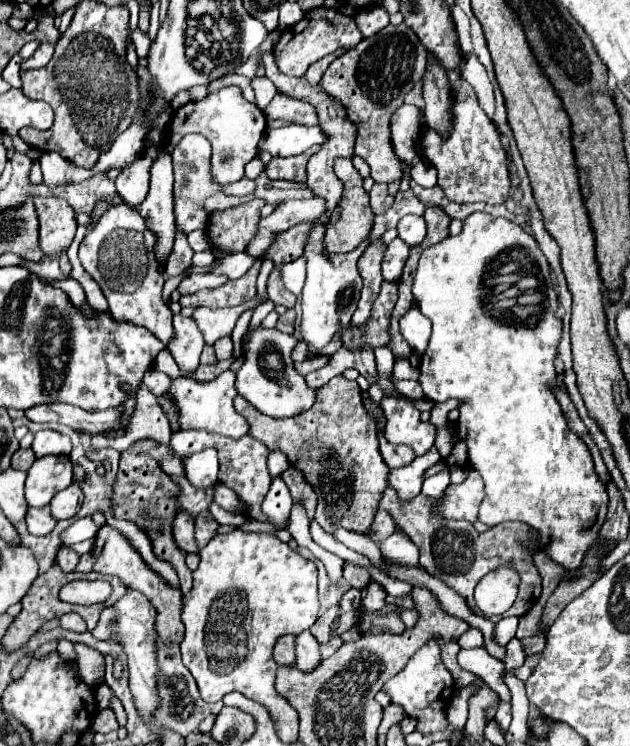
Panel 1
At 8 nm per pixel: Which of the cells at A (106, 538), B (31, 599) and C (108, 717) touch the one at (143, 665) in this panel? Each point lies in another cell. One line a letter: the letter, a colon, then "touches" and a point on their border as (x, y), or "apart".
A: touches (152, 605)
B: touches (99, 618)
C: apart

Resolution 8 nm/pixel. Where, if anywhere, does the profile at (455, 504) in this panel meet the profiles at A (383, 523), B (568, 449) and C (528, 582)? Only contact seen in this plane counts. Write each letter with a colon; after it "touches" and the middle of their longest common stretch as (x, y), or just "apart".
A: apart
B: touches (483, 488)
C: touches (448, 518)

